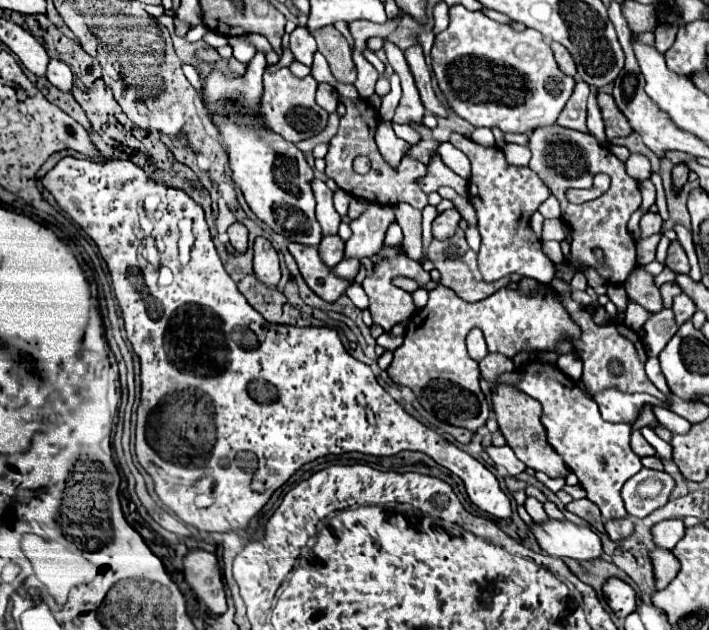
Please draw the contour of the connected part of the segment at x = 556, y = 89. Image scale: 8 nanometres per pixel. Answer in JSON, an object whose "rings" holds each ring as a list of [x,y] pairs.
{"rings":[[[464,6],[450,8],[450,26],[434,40],[432,70],[460,118],[476,128],[486,126],[527,135],[542,124],[554,124],[576,86],[576,80],[558,68],[552,48],[540,32],[530,28],[516,32],[512,26],[498,24]]]}

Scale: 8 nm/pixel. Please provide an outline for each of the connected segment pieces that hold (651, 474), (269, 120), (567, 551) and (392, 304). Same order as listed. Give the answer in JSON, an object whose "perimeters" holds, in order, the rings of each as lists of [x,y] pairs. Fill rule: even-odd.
{"perimeters":[[[[642,468],[640,472],[632,476],[621,490],[621,496],[624,500],[626,512],[630,516],[636,516],[636,518],[644,518],[648,516],[650,512],[654,512],[656,508],[664,506],[668,502],[668,496],[674,488],[674,480],[666,474],[664,471],[655,471],[647,468]],[[648,478],[654,478],[654,480],[660,480],[664,484],[662,492],[656,496],[656,498],[642,498],[638,496],[636,492],[636,486],[642,482],[642,480],[648,480]]],[[[278,68],[276,72],[264,72],[264,92],[260,96],[260,116],[266,128],[284,136],[284,140],[296,144],[312,138],[326,128],[326,112],[316,104],[316,80],[312,76],[296,78],[290,68]]],[[[552,520],[534,522],[530,526],[532,534],[540,548],[558,558],[574,558],[574,560],[594,560],[602,556],[600,538],[586,526],[576,526],[568,520]]],[[[384,245],[380,252],[376,252],[372,256],[372,262],[374,263],[373,273],[371,276],[366,275],[361,285],[366,294],[368,294],[368,298],[370,298],[370,314],[372,314],[374,324],[378,324],[380,328],[384,328],[384,332],[390,332],[396,324],[400,324],[402,320],[410,318],[414,314],[414,310],[416,310],[414,302],[412,302],[412,296],[408,292],[392,286],[392,278],[396,278],[396,276],[408,276],[408,278],[420,282],[422,286],[426,286],[430,282],[430,274],[424,272],[424,268],[418,262],[414,262],[412,258],[408,258],[402,247]]]]}

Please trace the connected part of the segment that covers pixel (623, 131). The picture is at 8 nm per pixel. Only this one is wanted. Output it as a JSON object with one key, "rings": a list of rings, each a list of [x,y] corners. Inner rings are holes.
{"rings":[[[598,94],[598,104],[600,104],[600,110],[602,110],[602,116],[604,116],[604,122],[606,122],[606,136],[608,140],[616,138],[616,136],[628,136],[632,134],[632,126],[628,124],[626,116],[616,108],[614,104],[614,98],[610,94]]]}

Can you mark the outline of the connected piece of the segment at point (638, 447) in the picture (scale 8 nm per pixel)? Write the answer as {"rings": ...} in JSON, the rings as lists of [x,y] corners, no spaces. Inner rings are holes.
{"rings":[[[634,430],[632,432],[632,450],[636,452],[636,456],[644,458],[644,456],[654,456],[656,450],[644,440],[644,436],[640,434],[640,430]]]}

